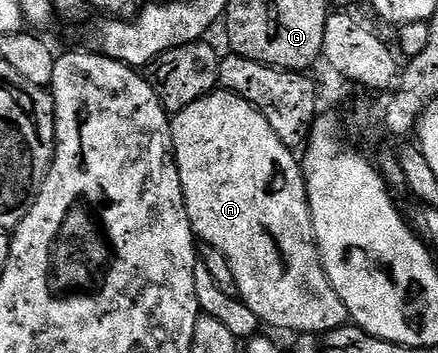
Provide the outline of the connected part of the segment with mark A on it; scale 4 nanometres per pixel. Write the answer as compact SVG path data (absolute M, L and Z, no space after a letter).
M219 88L201 100L189 104L189 108L185 108L181 113L174 115L171 118L171 135L175 149L175 163L181 180L181 192L185 200L187 215L191 221L191 231L195 233L196 239L200 243L217 248L217 252L221 252L221 256L225 256L225 260L229 260L229 268L233 268L233 276L237 280L239 298L259 317L260 323L264 327L272 326L275 330L292 330L292 335L295 336L300 334L326 336L330 330L348 325L347 309L337 296L337 292L325 272L323 261L319 255L319 246L315 242L311 205L307 199L305 171L300 159L277 136L277 132L273 132L270 117L253 104L249 104L241 96L229 94L226 90Z

